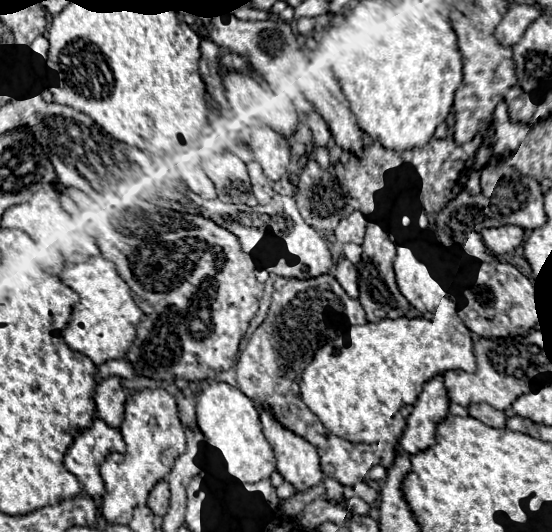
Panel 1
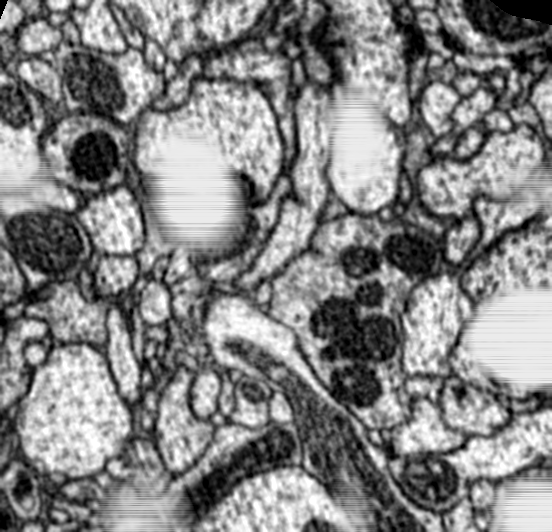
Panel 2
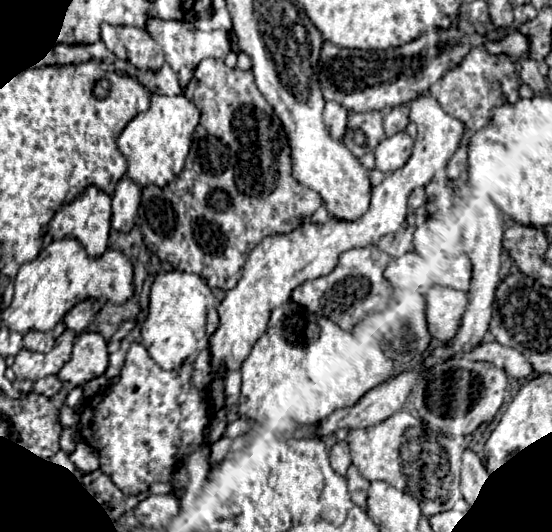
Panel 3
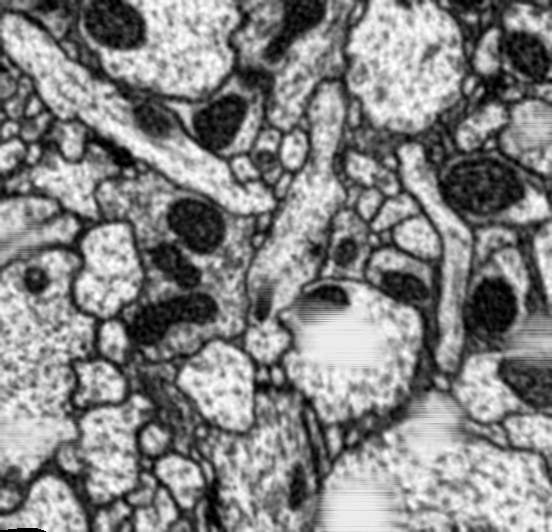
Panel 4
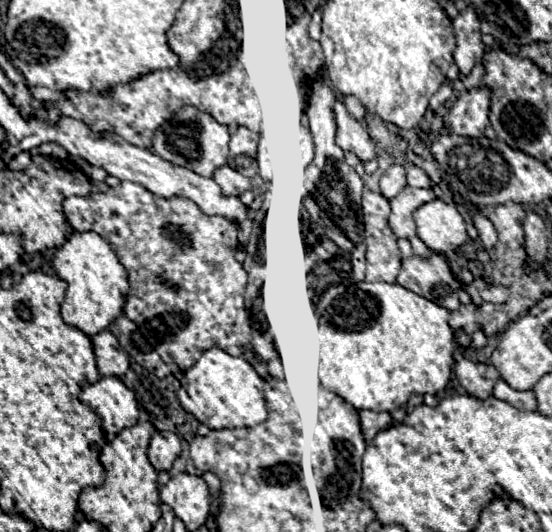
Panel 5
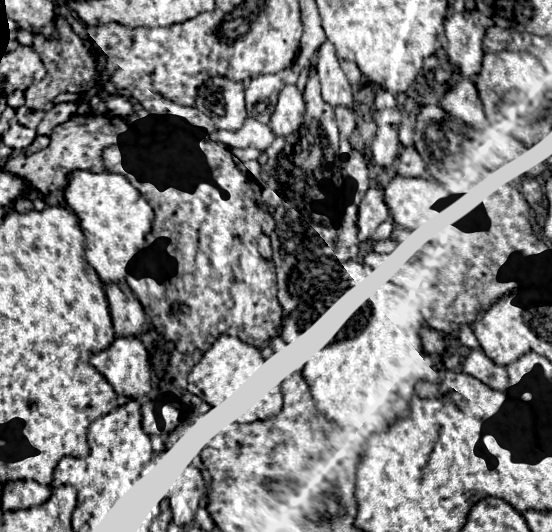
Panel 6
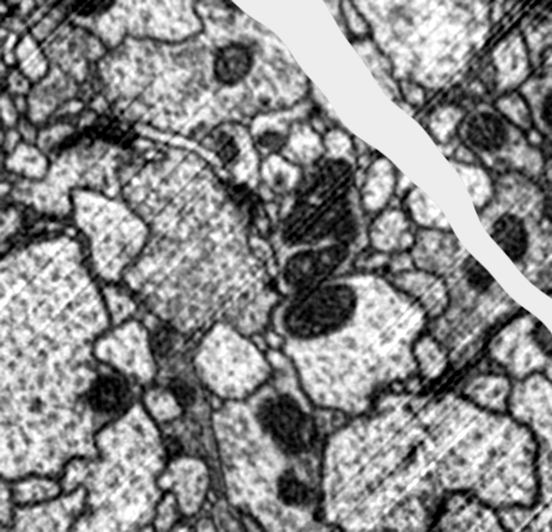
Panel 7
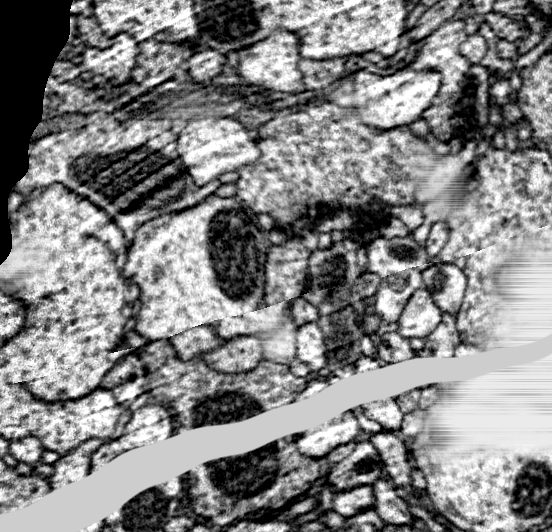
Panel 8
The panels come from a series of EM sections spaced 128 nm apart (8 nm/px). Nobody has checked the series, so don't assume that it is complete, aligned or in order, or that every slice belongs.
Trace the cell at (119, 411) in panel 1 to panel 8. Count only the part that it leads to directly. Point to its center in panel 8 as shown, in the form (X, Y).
(317, 75)

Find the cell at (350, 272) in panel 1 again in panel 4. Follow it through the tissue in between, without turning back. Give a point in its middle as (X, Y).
(370, 202)

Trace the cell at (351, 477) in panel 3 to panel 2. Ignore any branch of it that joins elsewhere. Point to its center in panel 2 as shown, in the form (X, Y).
(132, 36)

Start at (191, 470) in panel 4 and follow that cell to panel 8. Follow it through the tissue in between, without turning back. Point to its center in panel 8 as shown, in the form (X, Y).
(117, 61)

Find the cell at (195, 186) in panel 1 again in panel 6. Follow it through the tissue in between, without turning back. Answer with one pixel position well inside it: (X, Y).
(252, 135)

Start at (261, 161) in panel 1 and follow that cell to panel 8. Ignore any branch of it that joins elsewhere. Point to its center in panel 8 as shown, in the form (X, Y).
(419, 317)

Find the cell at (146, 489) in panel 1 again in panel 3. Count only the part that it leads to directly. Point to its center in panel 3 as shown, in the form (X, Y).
(49, 287)

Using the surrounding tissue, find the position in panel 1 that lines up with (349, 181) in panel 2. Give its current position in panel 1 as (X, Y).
(233, 406)

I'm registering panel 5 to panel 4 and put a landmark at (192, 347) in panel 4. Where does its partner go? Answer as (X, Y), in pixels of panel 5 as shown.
(195, 361)

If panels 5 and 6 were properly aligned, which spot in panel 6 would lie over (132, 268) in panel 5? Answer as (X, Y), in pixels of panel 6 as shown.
(159, 216)

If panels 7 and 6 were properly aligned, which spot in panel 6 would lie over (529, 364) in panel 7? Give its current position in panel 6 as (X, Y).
(519, 343)

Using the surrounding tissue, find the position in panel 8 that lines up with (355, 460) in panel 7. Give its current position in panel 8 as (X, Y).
(82, 251)

